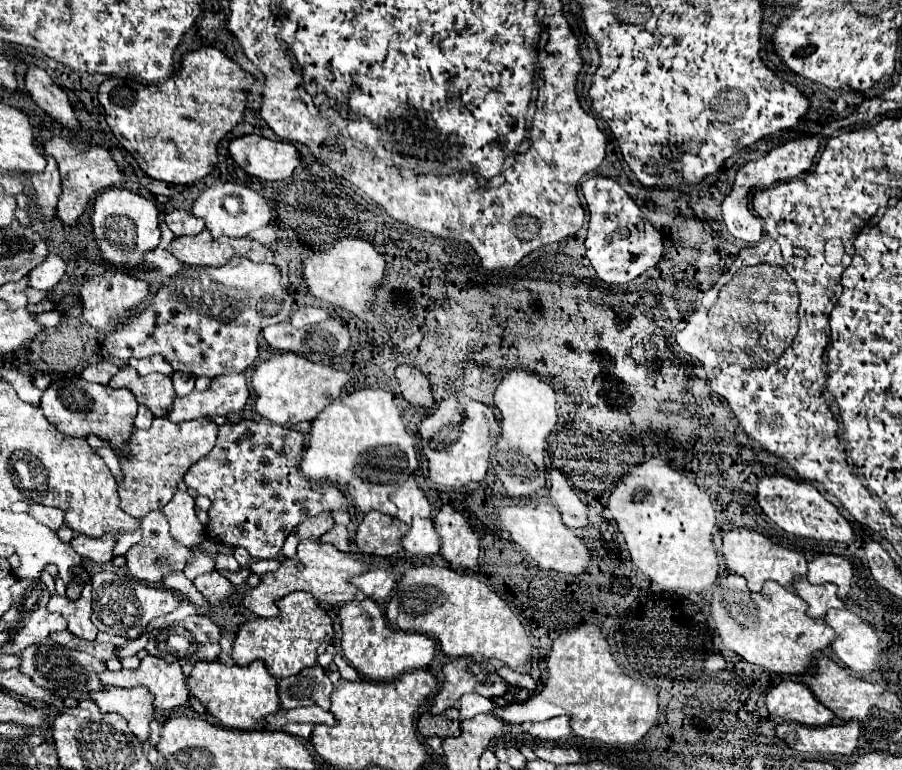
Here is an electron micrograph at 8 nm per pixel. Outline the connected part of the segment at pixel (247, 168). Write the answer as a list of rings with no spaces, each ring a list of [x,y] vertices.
[[[238,136],[230,140],[228,152],[246,174],[262,180],[286,180],[300,164],[300,154],[292,144],[262,136]]]

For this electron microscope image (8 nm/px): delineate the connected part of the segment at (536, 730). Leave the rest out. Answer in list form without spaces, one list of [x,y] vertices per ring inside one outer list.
[[[566,716],[550,718],[550,720],[544,720],[544,722],[524,722],[521,724],[521,728],[532,736],[548,740],[558,740],[558,738],[564,738],[572,732]]]

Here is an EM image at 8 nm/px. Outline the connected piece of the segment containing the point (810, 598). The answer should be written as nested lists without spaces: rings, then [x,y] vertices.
[[[796,576],[792,580],[792,586],[796,594],[808,604],[808,616],[810,618],[822,618],[830,608],[844,608],[844,602],[836,596],[836,586],[822,584],[814,586],[806,580],[806,576]]]

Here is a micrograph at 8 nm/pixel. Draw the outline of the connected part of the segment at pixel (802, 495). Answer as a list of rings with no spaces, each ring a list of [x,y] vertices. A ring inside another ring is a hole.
[[[784,474],[764,476],[756,486],[756,500],[764,514],[780,526],[784,532],[800,538],[816,538],[816,540],[834,540],[834,542],[850,542],[854,540],[854,530],[850,522],[832,506],[812,484],[792,480]]]

